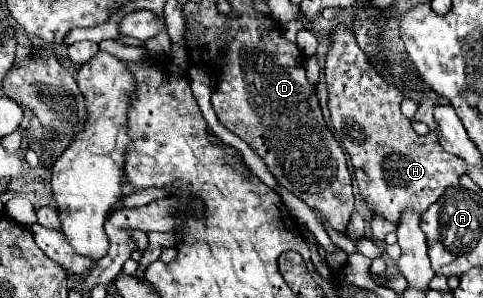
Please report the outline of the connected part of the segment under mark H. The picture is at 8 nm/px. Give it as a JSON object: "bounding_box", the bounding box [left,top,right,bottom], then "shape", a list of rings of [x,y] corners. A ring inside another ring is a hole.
{"bounding_box":[325,23,467,225],"shape":[[[343,23],[331,33],[325,57],[325,79],[337,141],[351,157],[353,167],[365,173],[365,177],[355,179],[367,211],[371,211],[373,217],[383,217],[397,225],[401,213],[409,209],[419,215],[425,213],[449,185],[459,183],[459,177],[467,171],[463,159],[443,151],[437,135],[417,135],[413,131],[409,119],[401,113],[405,95],[367,63],[367,57],[355,43],[353,31]]]}

